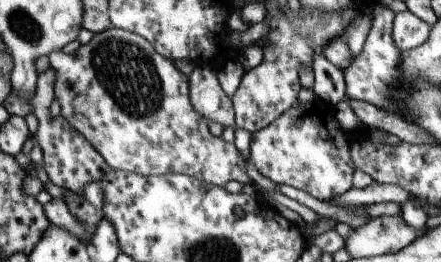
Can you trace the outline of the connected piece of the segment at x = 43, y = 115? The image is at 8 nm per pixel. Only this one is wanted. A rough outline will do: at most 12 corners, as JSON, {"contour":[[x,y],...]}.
{"contour":[[55,70],[38,73],[33,113],[51,183],[82,194],[111,168],[61,115]]}

